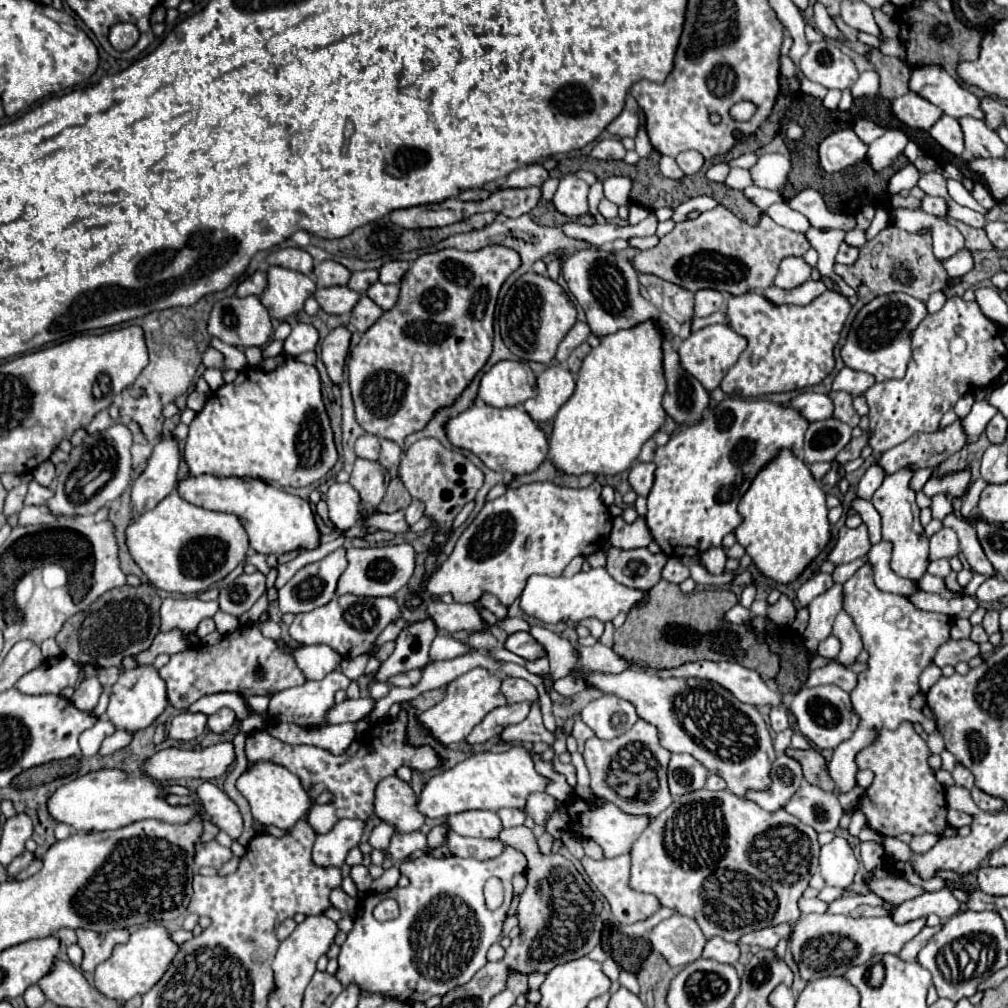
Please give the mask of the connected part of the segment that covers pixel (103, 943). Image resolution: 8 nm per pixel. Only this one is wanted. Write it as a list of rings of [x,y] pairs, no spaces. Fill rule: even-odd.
[[[77,930],[79,946],[83,950],[83,962],[81,970],[83,972],[93,972],[101,962],[105,962],[111,956],[111,950],[115,944],[125,942],[129,938],[127,930],[111,930],[107,934],[91,932],[91,930]]]

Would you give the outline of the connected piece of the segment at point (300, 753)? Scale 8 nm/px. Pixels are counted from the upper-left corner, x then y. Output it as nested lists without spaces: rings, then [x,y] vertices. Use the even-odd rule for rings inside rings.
[[[401,710],[397,722],[371,724],[371,730],[367,732],[365,740],[355,740],[347,748],[347,752],[341,756],[333,756],[331,752],[317,748],[317,746],[291,746],[291,744],[285,744],[285,742],[273,738],[267,730],[255,730],[255,732],[247,734],[245,754],[247,754],[249,762],[271,760],[271,762],[279,762],[289,772],[293,772],[301,780],[301,786],[305,788],[305,792],[309,794],[309,798],[313,802],[309,808],[309,814],[307,814],[307,822],[315,828],[317,834],[327,834],[327,830],[331,830],[331,826],[339,818],[367,820],[373,814],[375,786],[385,776],[395,774],[395,770],[399,766],[409,766],[411,770],[431,770],[431,768],[439,766],[441,760],[429,746],[413,748],[405,742],[405,734],[407,734],[405,730],[407,730],[407,714]],[[325,790],[331,790],[335,798],[331,804],[321,806],[315,802],[315,798]]]

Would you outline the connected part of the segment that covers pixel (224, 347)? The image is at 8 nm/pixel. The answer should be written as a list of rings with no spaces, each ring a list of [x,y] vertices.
[[[217,338],[211,340],[211,346],[215,346],[219,352],[223,352],[223,356],[225,356],[225,368],[229,368],[229,370],[245,370],[249,366],[245,354],[239,348],[229,346],[229,344],[225,344],[225,342],[217,340]]]

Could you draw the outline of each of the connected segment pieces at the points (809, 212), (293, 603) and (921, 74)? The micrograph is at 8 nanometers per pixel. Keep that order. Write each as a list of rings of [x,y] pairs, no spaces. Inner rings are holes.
[[[803,190],[795,198],[787,202],[793,210],[805,214],[813,228],[839,228],[839,230],[853,230],[857,226],[855,216],[833,214],[827,210],[823,196],[817,190]]]
[[[343,546],[331,552],[327,558],[301,568],[279,590],[281,612],[301,614],[325,606],[335,596],[339,574],[343,574],[345,568],[347,568],[347,558]]]
[[[921,66],[911,72],[909,90],[923,96],[953,118],[973,116],[983,120],[979,98],[951,78],[941,66]]]

